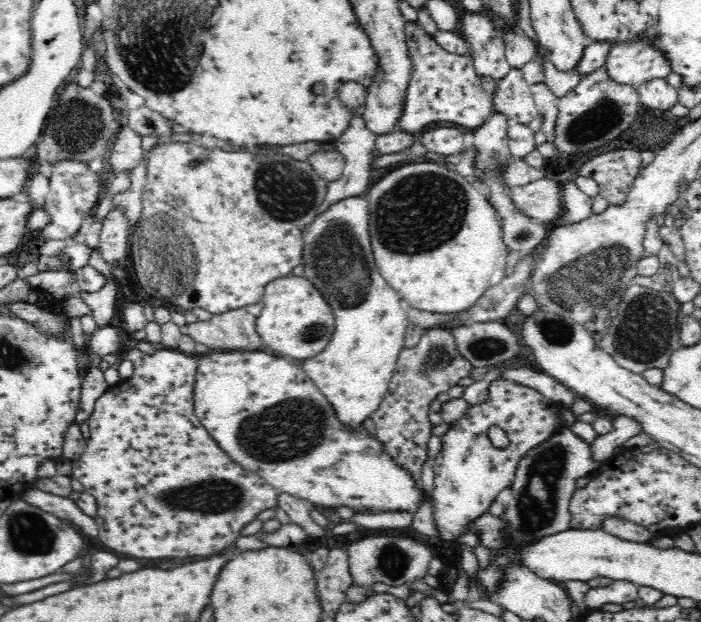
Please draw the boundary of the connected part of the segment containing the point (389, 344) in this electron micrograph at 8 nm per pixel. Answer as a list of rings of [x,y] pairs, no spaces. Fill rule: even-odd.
[[[366,195],[348,196],[329,204],[318,213],[310,226],[306,226],[302,240],[304,240],[304,276],[316,286],[320,294],[324,294],[324,300],[332,306],[335,329],[330,344],[327,344],[316,358],[304,360],[298,365],[324,393],[344,425],[353,427],[363,424],[386,397],[398,357],[401,350],[405,349],[404,336],[410,323],[406,313],[407,306],[378,272],[370,246],[369,204]]]

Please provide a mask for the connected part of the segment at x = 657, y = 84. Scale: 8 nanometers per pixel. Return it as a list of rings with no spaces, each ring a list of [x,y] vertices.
[[[657,79],[642,84],[636,88],[639,94],[639,101],[648,110],[663,110],[668,112],[678,104],[678,90],[668,86],[666,79]]]

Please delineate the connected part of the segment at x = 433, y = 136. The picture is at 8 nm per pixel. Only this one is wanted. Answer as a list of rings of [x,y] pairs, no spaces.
[[[434,127],[420,134],[418,142],[430,153],[446,157],[464,153],[464,132],[458,127]]]

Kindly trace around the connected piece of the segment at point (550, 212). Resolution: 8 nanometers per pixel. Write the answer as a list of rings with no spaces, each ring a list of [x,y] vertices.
[[[542,178],[526,186],[510,187],[509,192],[516,208],[542,224],[563,216],[562,186],[553,179]]]

